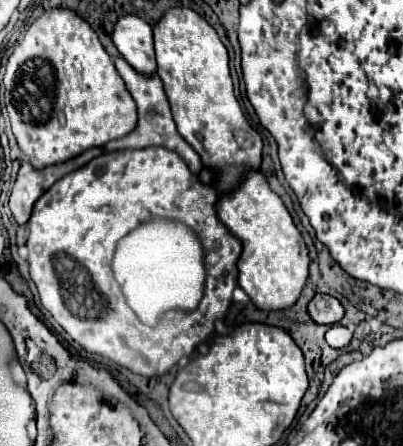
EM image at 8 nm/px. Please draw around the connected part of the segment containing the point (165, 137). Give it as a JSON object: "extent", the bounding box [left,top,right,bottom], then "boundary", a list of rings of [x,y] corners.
{"extent":[105,55,203,173],"boundary":[[[117,55],[113,61],[115,61],[115,67],[117,67],[117,71],[119,71],[119,75],[123,77],[123,81],[125,81],[125,85],[127,85],[131,97],[133,97],[135,103],[137,103],[139,121],[137,121],[137,127],[135,127],[129,135],[125,135],[125,137],[121,137],[121,139],[115,139],[115,141],[109,141],[109,143],[105,145],[105,151],[143,149],[143,147],[151,147],[151,145],[161,145],[161,147],[167,147],[167,149],[179,153],[179,155],[185,159],[185,163],[189,165],[189,169],[191,169],[193,173],[199,173],[199,171],[203,169],[203,163],[201,163],[199,155],[191,149],[191,145],[187,145],[185,139],[177,133],[175,121],[173,121],[173,117],[171,117],[169,103],[167,103],[167,97],[165,97],[165,93],[163,93],[163,83],[161,83],[161,79],[157,77],[157,73],[153,73],[153,75],[143,75],[143,73],[135,71],[121,55]]]}

